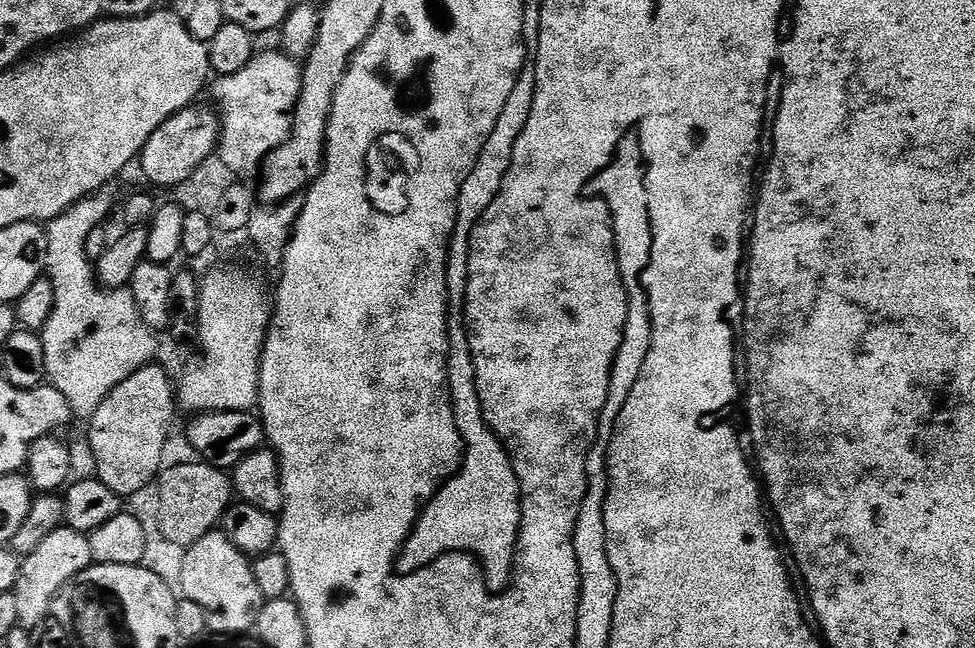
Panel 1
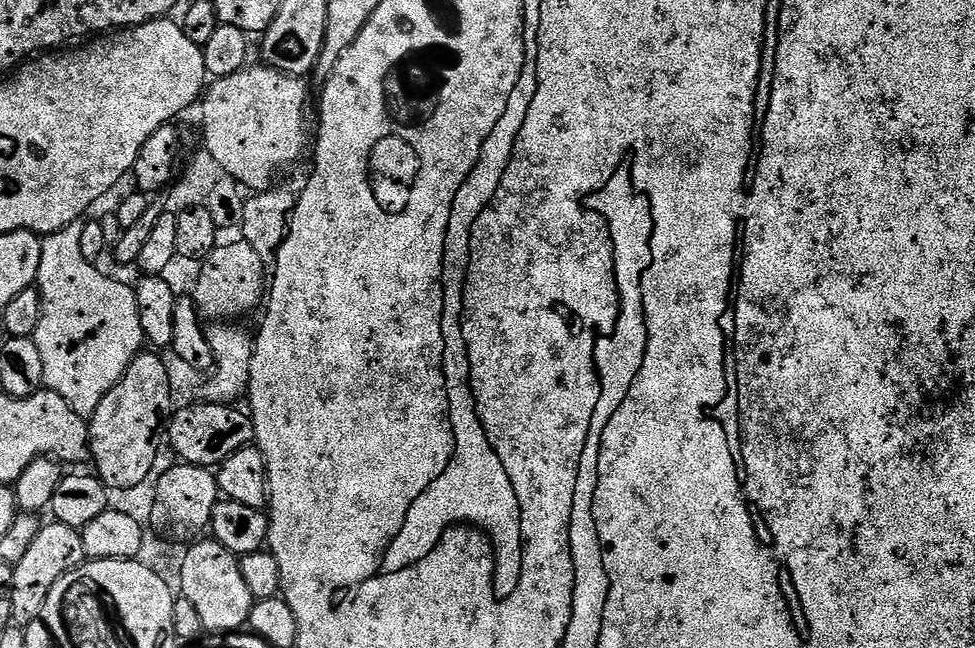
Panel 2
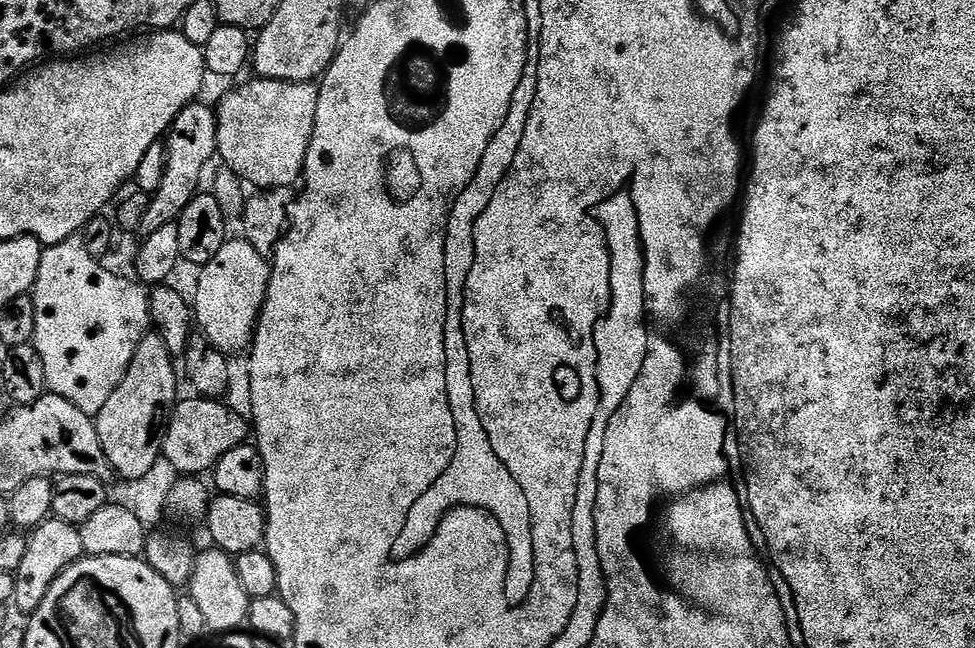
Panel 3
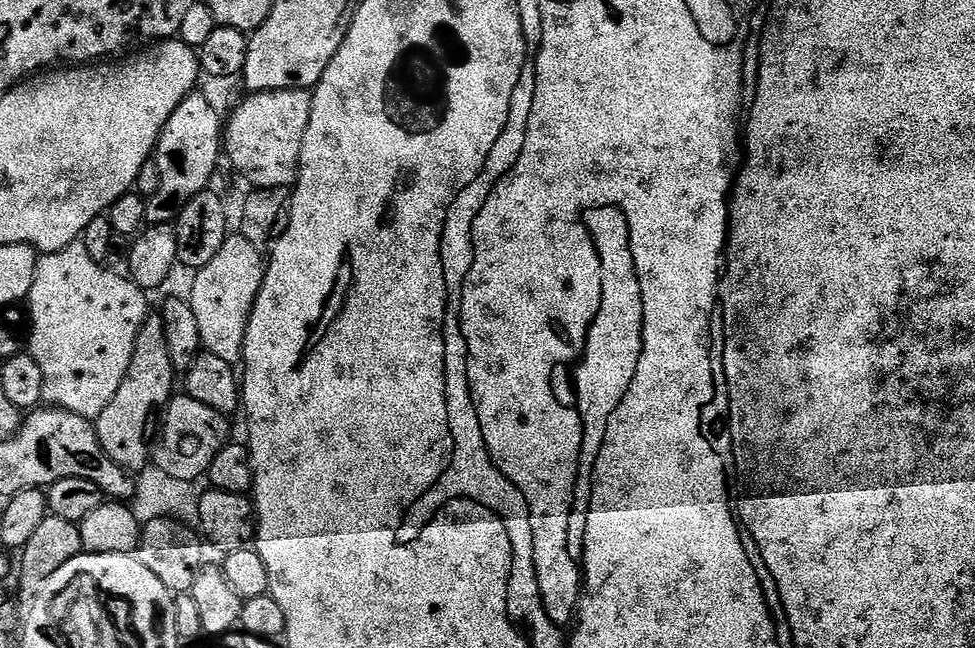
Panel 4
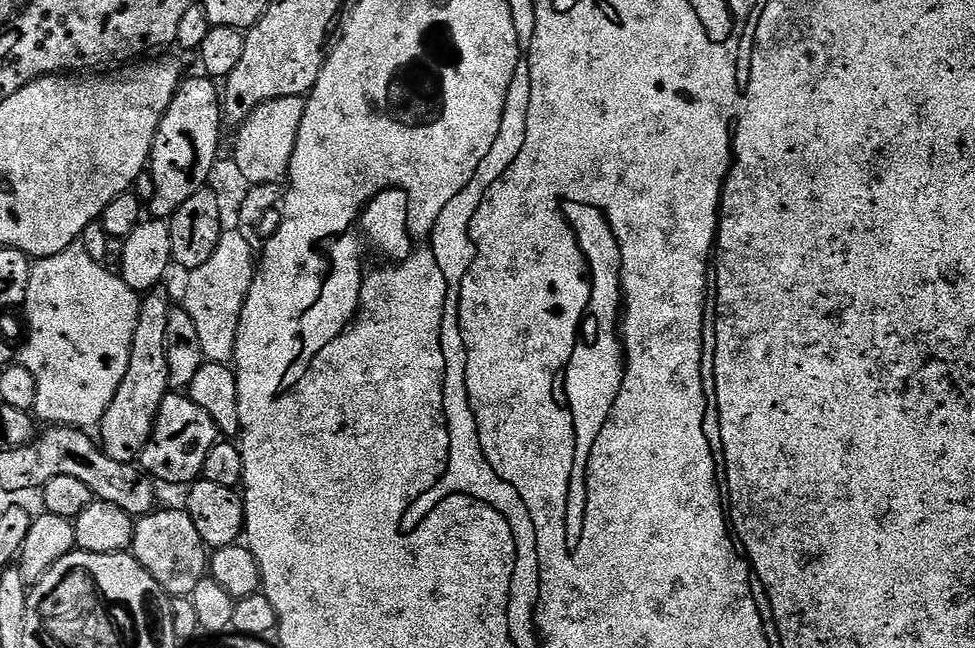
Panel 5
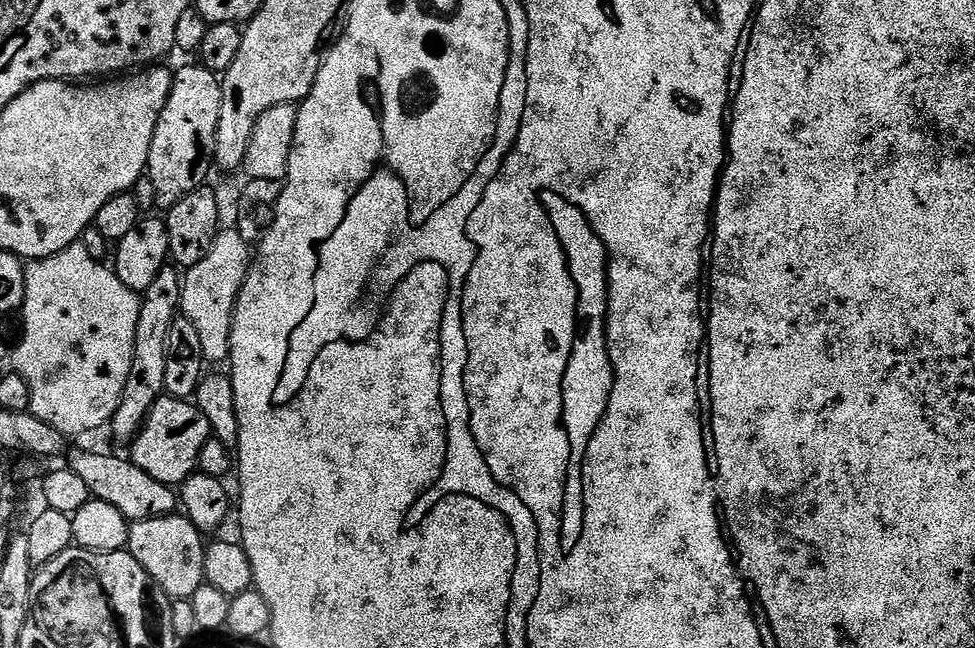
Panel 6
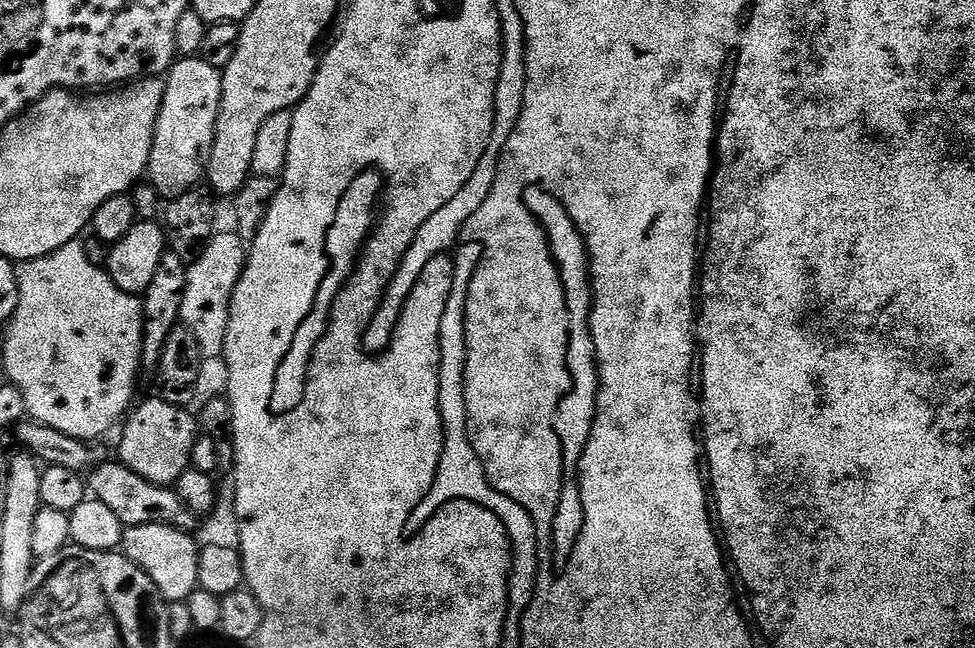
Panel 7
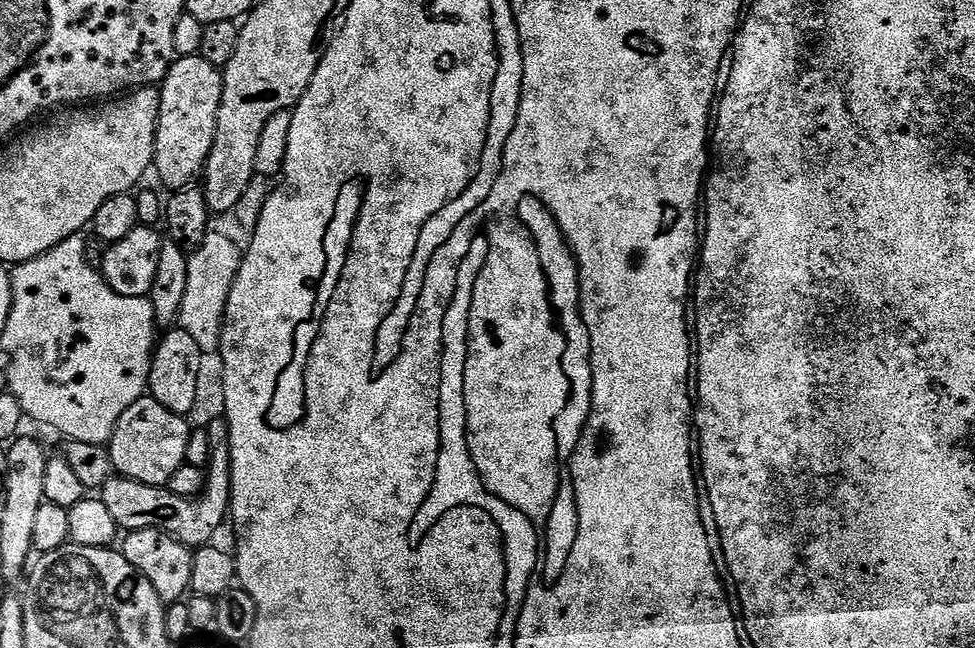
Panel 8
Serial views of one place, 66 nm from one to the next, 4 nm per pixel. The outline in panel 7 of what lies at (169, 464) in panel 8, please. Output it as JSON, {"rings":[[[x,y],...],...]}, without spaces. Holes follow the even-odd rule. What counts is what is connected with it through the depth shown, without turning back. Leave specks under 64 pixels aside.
{"rings":[[[163,398],[155,399],[144,400],[141,404],[139,401],[127,413],[126,419],[122,424],[124,433],[120,436],[120,456],[118,456],[118,460],[119,463],[126,465],[130,470],[134,470],[134,474],[146,478],[146,482],[161,486],[172,486],[175,485],[178,478],[182,478],[182,474],[187,472],[191,465],[194,446],[198,439],[196,420],[188,413],[189,409],[187,407],[171,404]]]}

